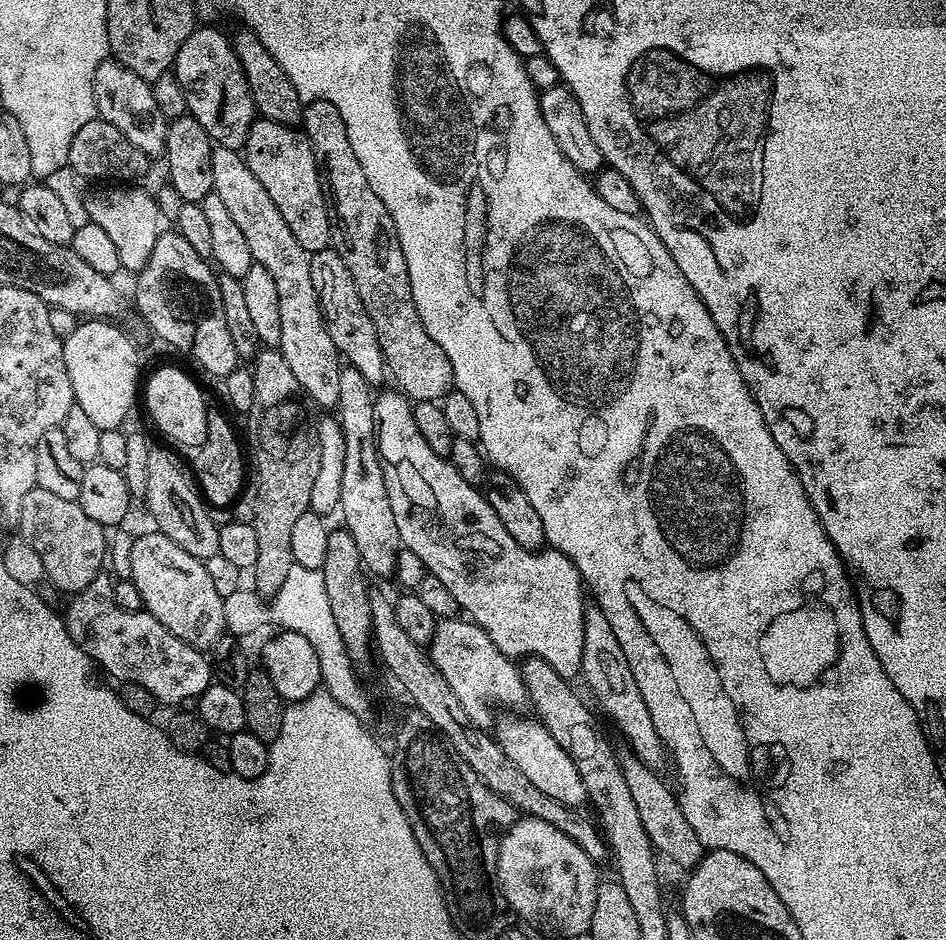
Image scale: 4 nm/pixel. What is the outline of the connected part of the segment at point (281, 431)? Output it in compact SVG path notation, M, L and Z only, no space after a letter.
M268 346L257 352L250 367L254 378L254 402L246 416L246 448L250 453L251 467L252 464L256 467L256 493L252 496L250 516L254 535L258 538L254 588L261 597L271 598L282 582L286 582L294 564L294 525L311 506L311 490L322 462L319 446L321 417L316 404L306 390L302 390L298 378L294 378L286 358L275 347Z

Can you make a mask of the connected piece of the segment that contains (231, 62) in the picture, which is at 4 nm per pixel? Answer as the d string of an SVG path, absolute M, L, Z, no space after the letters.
M197 26L190 38L182 42L174 71L182 86L182 94L186 94L187 115L202 122L202 130L206 130L213 145L243 149L258 113L231 39L216 28Z

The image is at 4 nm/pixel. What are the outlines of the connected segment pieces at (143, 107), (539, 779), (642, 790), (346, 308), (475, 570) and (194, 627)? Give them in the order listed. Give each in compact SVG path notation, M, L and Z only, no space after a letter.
M115 58L104 59L97 63L92 79L97 117L110 122L110 126L118 126L118 130L122 130L122 134L126 134L126 138L130 138L130 142L134 142L134 146L150 158L163 157L170 121L164 117L162 110L158 110L151 83L138 78L134 70L122 66L122 62Z
M535 721L508 724L498 732L498 739L506 758L510 758L510 762L514 762L514 766L518 766L518 770L522 770L522 774L526 774L526 778L530 778L530 782L542 790L542 794L550 794L550 798L573 810L579 809L579 804L588 804L586 786L582 786L582 778L578 778L578 770L574 762L570 762L570 754L566 754L566 750L554 742L550 730L546 730L543 724Z
M628 758L622 764L626 774L626 782L630 786L630 794L634 797L634 803L642 821L643 828L650 838L653 849L661 857L673 860L683 870L695 868L697 862L704 856L706 849L702 842L698 842L698 834L686 822L686 814L682 814L680 797L666 781L660 777L661 773L652 768L647 768L642 761L635 758Z
M329 246L320 252L311 253L310 278L314 278L314 290L318 290L318 302L326 322L326 330L330 330L330 339L346 361L347 367L358 370L366 382L380 386L386 380L384 355L382 346L378 346L378 334L370 314L366 314L366 306L362 306L362 298L358 298L358 286L354 286L354 278L350 278L350 270L346 270L346 262Z
M399 391L384 392L375 397L376 445L380 461L384 464L386 494L390 494L390 506L394 509L394 522L403 547L414 550L422 558L426 572L446 586L454 596L459 611L488 635L490 642L513 658L545 660L562 679L572 682L581 675L582 638L584 637L584 609L586 588L580 572L570 562L565 552L545 547L536 551L518 546L498 522L498 514L490 506L483 491L477 485L466 482L452 464L451 459L434 454L426 438L414 422L412 404Z
M151 530L145 536L140 536L132 544L132 553L128 556L128 568L130 578L134 586L138 586L138 594L142 594L144 611L149 612L170 634L182 638L190 646L201 650L212 650L219 645L222 637L225 635L226 627L224 625L224 597L214 590L210 574L206 574L206 566L203 560L194 558L178 546L170 537L165 536L159 530Z

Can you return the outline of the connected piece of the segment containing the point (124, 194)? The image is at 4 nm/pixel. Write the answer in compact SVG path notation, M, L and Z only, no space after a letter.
M104 186L101 192L87 197L89 221L106 230L118 249L121 269L131 274L138 274L146 266L150 250L154 250L154 242L158 242L162 231L162 217L155 195L136 187L140 186Z

